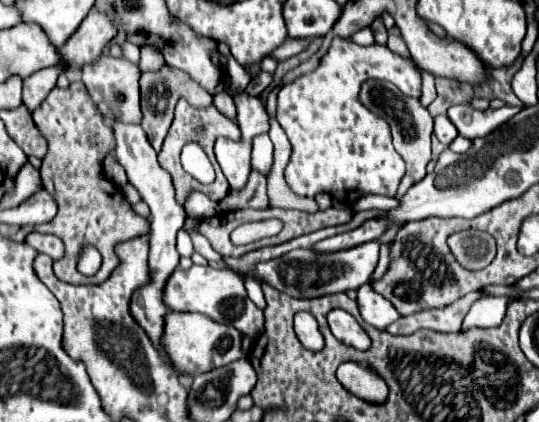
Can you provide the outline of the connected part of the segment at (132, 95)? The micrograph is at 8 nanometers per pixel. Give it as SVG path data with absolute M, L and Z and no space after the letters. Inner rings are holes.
M109 55L99 57L93 63L83 67L83 85L87 87L93 103L101 111L103 119L113 119L121 123L141 123L141 105L139 105L139 65L127 59L115 59Z

